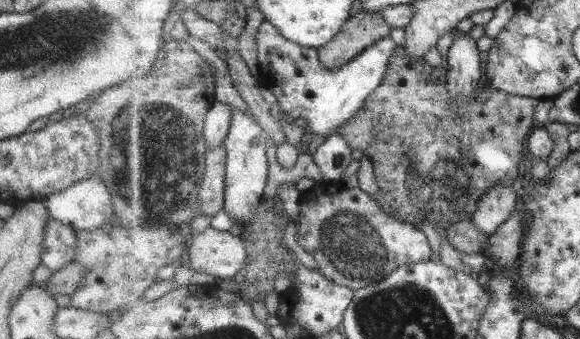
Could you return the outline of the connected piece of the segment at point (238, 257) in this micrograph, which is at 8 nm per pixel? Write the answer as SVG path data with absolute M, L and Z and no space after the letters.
M207 227L192 237L189 264L194 271L221 279L232 279L246 264L248 252L243 238L235 231Z

